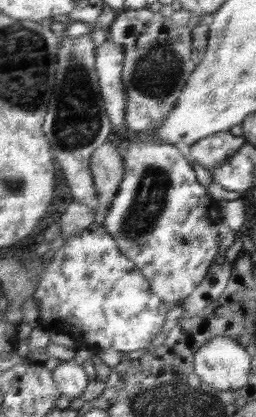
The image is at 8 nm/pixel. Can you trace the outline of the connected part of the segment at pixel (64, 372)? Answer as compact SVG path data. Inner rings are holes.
M74 360L62 361L53 374L55 382L69 401L82 398L91 380L83 366L76 364Z

